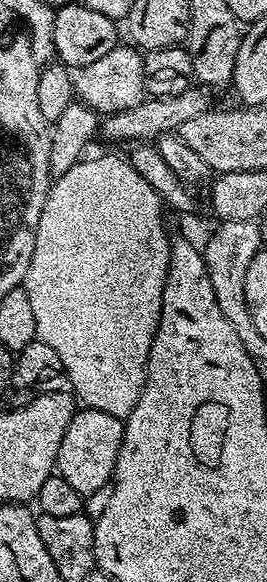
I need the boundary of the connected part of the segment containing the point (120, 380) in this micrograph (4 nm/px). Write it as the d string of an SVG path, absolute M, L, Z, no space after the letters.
M96 156L85 158L75 164L66 174L55 177L54 183L48 189L46 206L42 210L42 218L36 227L36 245L34 258L30 258L30 266L26 270L26 278L22 287L26 290L26 298L30 298L30 306L34 310L34 326L36 339L46 342L62 358L62 366L66 366L68 388L74 393L75 399L83 407L102 410L102 414L114 414L125 421L128 415L138 406L138 398L144 389L144 377L148 366L150 346L154 342L154 334L158 330L160 311L162 310L162 290L168 273L170 262L170 235L164 229L164 212L162 201L150 182L134 170L127 159L119 160L116 156Z

